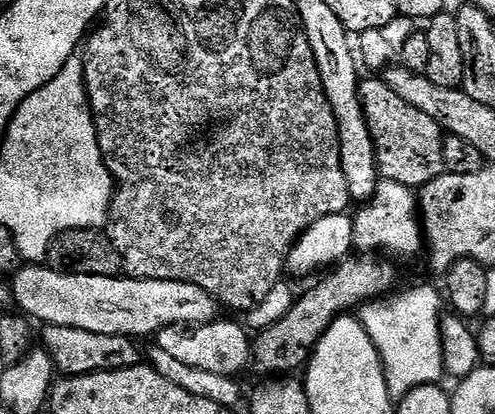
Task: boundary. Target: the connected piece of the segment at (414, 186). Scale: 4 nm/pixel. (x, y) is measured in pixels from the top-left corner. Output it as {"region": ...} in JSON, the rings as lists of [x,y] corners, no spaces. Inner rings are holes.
{"region":[[[363,79],[360,84],[362,110],[366,115],[374,140],[375,160],[378,174],[383,181],[402,184],[411,190],[420,190],[428,182],[447,171],[442,145],[444,129],[441,124],[430,117],[424,110],[418,110],[386,85],[385,79]]]}

